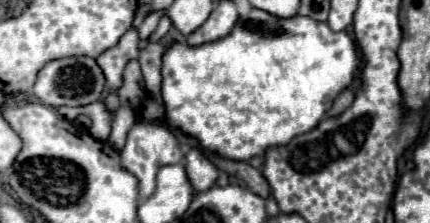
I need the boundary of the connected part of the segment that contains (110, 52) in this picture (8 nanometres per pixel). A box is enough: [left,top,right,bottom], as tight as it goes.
[95,27,139,91]

